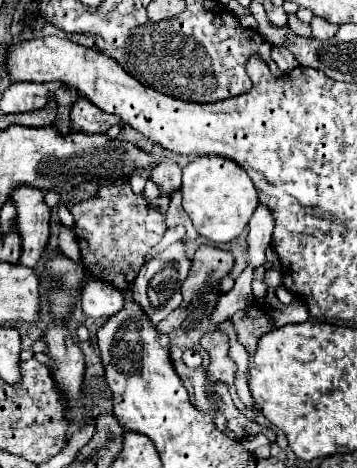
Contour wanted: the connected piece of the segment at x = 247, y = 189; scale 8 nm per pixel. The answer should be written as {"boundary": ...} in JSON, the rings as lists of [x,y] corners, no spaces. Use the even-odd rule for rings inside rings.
{"boundary":[[[216,154],[200,156],[184,168],[182,196],[184,196],[182,198],[182,208],[190,216],[194,228],[198,230],[200,236],[204,236],[212,242],[232,242],[232,240],[236,240],[242,234],[242,230],[248,226],[248,220],[254,214],[254,210],[258,208],[258,192],[256,192],[252,180],[248,178],[248,174],[234,160],[224,158],[224,156],[216,156]]]}

